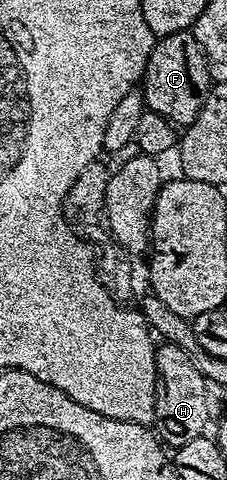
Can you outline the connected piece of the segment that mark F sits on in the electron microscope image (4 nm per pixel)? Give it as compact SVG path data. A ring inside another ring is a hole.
M192 32L169 34L154 44L143 78L145 107L148 112L157 113L176 127L190 125L195 123L199 111L203 111L203 103L210 88L207 59L203 55L203 47L199 47Z

